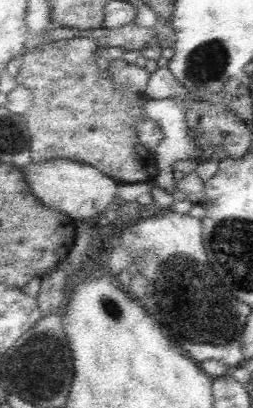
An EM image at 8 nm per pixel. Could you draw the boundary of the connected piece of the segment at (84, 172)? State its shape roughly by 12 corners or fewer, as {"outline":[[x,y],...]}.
{"outline":[[58,157],[20,170],[43,205],[92,223],[120,182]]}

